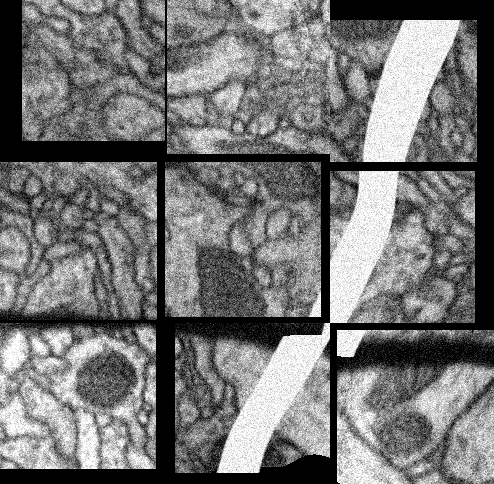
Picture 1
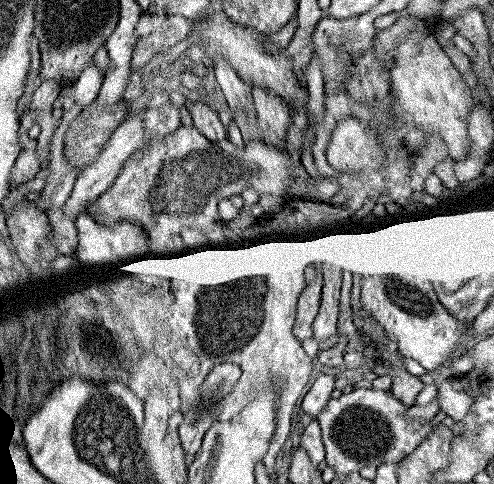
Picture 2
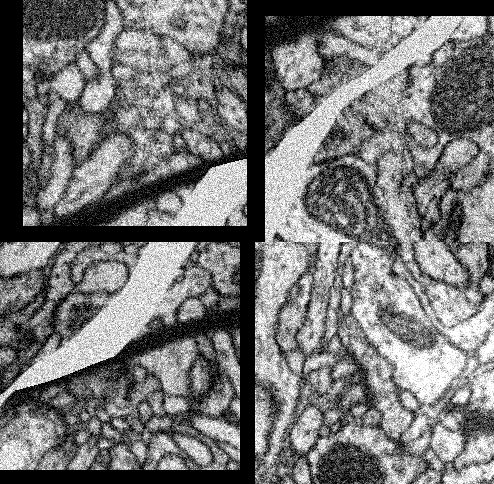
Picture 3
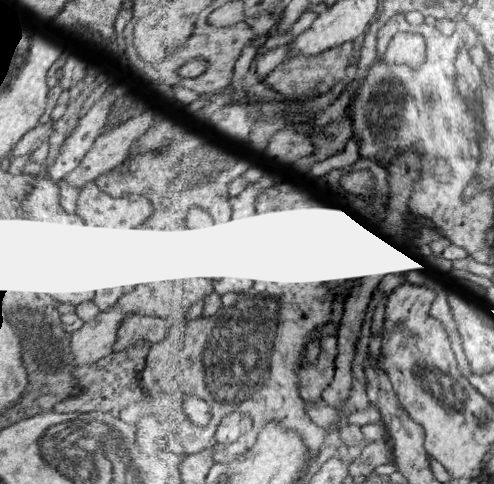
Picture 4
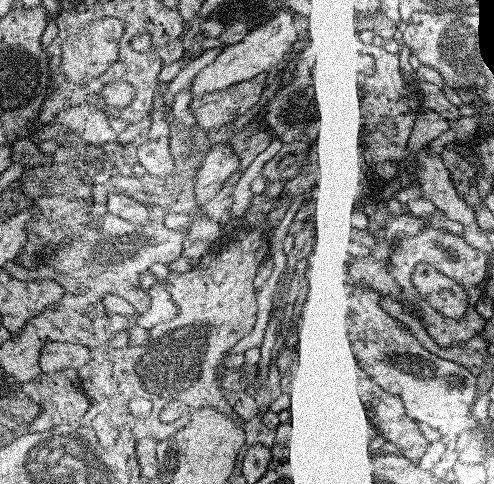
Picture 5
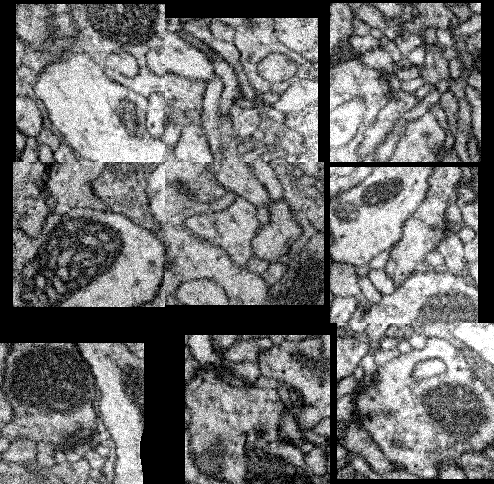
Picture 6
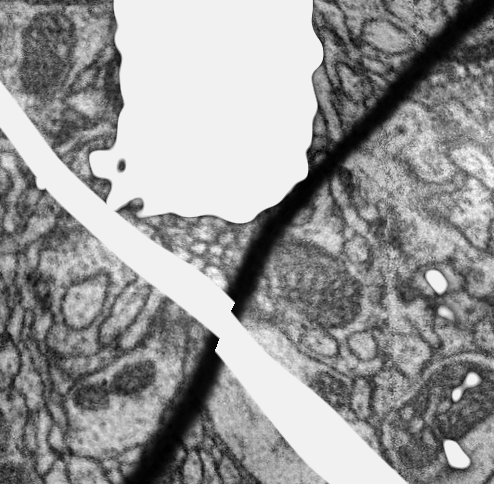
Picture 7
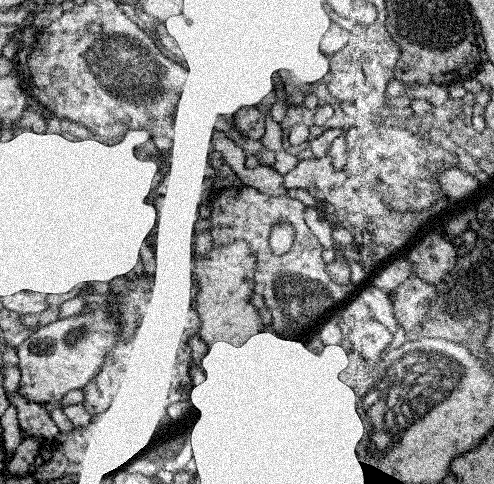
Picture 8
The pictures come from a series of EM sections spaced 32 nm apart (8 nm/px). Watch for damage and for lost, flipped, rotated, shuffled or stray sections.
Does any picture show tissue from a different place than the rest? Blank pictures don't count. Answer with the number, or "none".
none

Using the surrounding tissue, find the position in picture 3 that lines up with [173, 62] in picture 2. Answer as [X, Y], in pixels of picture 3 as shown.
[164, 86]

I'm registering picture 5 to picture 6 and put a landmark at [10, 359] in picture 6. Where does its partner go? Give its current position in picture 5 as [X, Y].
[44, 58]

